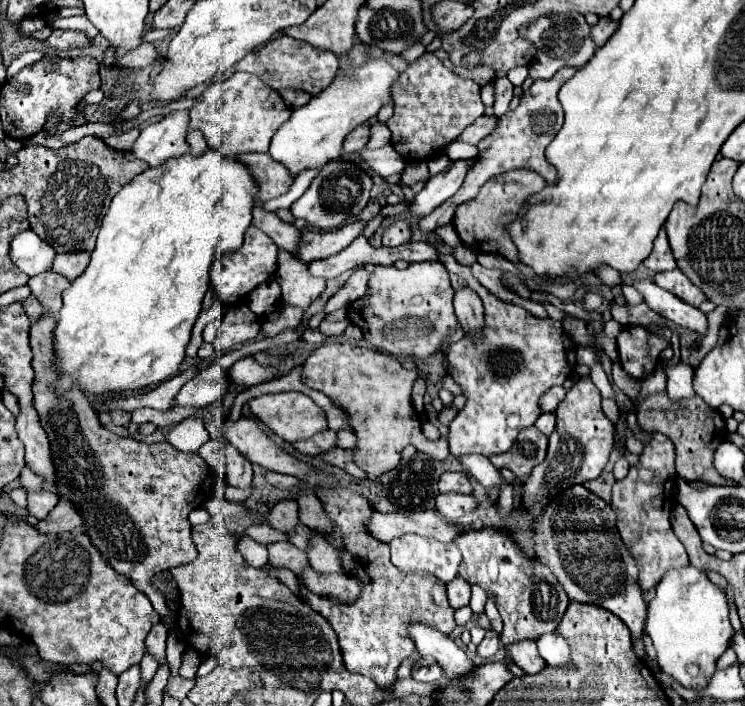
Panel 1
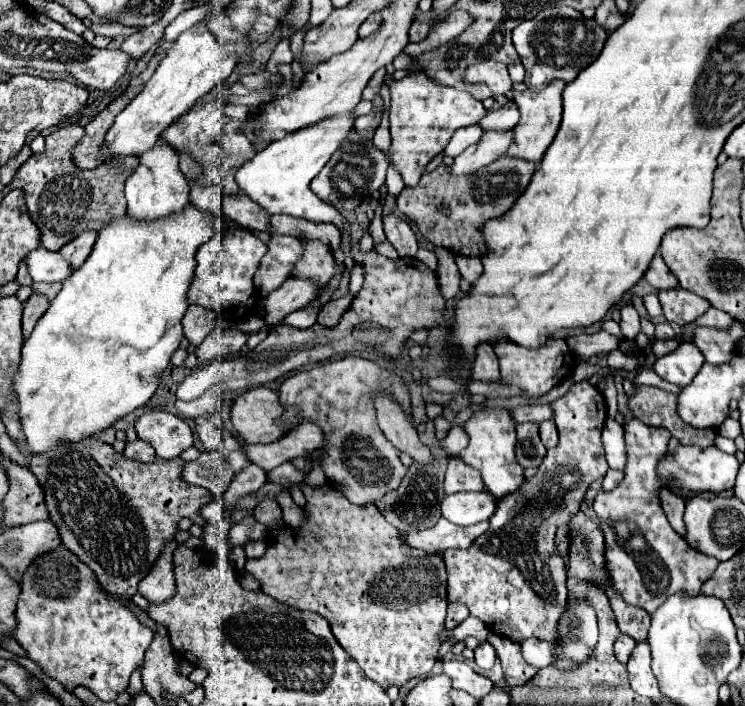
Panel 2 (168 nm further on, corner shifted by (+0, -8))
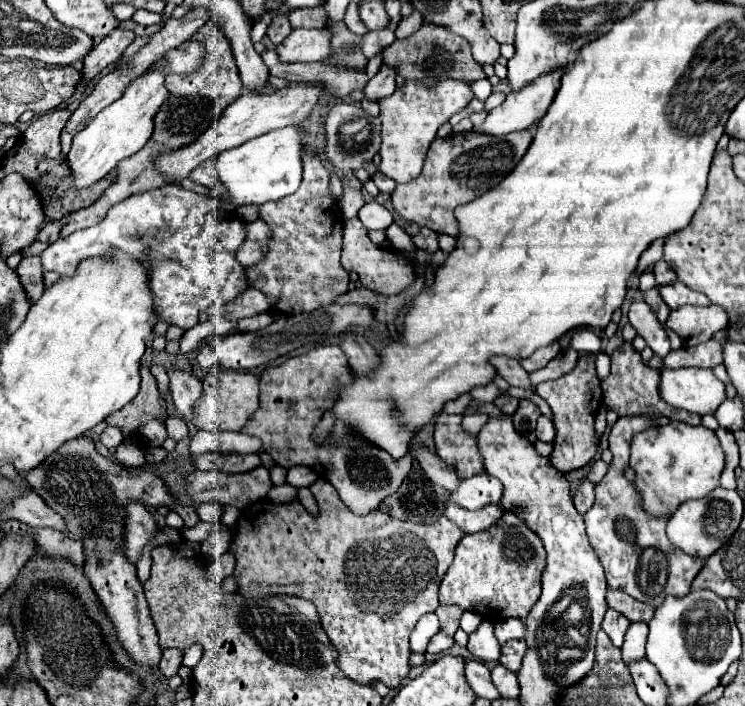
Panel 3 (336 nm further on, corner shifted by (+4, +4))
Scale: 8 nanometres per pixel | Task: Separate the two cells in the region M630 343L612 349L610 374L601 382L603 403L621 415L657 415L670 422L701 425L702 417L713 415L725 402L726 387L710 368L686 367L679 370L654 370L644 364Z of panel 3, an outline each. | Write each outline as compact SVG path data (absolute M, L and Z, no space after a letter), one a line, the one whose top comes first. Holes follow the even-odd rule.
M623 343L620 348L611 350L609 354L612 361L610 374L601 382L603 403L620 416L657 415L668 418L670 422L682 422L689 426L701 425L700 415L686 412L684 409L671 408L663 400L660 391L661 369L654 370L646 366L641 355L632 346L630 343Z
M710 368L661 371L660 391L671 408L684 409L701 417L715 414L727 399L724 383Z

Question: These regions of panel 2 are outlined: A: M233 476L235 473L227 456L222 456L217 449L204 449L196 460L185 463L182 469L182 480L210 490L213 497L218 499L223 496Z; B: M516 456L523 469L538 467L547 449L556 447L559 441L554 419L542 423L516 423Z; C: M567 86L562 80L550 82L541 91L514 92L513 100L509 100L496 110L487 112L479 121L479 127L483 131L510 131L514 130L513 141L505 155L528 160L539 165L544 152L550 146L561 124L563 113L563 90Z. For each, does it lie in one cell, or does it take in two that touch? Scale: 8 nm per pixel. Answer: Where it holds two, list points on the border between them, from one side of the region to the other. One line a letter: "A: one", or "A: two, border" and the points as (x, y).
A: one
B: two, border (539, 423), (538, 435), (546, 449)
C: two, border (513, 98), (519, 111), (519, 119), (513, 129)

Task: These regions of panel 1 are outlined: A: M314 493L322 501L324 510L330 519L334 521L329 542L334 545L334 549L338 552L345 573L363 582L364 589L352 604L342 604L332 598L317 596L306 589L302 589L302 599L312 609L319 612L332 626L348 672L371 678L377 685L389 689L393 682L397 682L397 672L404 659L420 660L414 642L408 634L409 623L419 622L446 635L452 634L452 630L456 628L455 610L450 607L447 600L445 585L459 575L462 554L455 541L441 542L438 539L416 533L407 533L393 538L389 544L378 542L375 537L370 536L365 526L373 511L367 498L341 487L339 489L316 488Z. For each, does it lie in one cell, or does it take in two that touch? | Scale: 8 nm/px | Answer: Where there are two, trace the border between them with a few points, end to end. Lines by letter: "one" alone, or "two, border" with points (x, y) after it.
A: two, border (389, 544), (390, 561), (396, 567), (408, 573), (430, 573), (444, 585)

